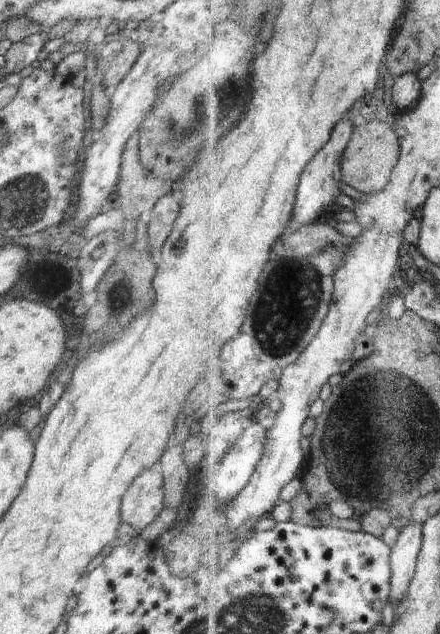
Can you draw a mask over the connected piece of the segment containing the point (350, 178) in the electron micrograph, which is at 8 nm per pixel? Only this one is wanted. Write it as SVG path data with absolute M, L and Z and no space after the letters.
M370 121L356 129L355 137L344 154L344 182L367 195L379 194L392 181L399 165L402 150L399 135L388 123Z

